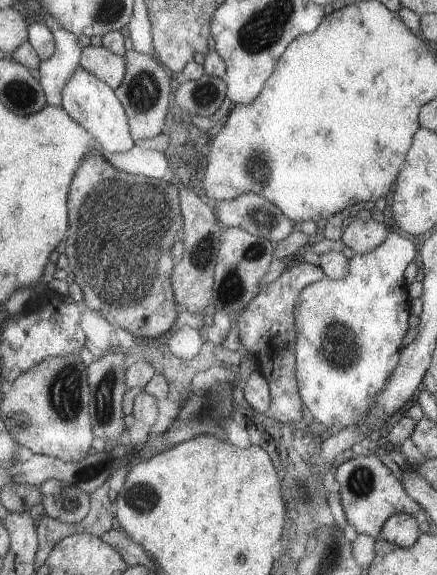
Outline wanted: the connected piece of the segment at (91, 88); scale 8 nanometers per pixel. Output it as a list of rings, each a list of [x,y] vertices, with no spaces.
[[[81,66],[75,68],[61,90],[61,108],[96,138],[96,143],[102,152],[125,152],[133,146],[127,113],[124,111],[124,105],[120,103],[119,98],[115,98],[115,95],[108,84]]]

